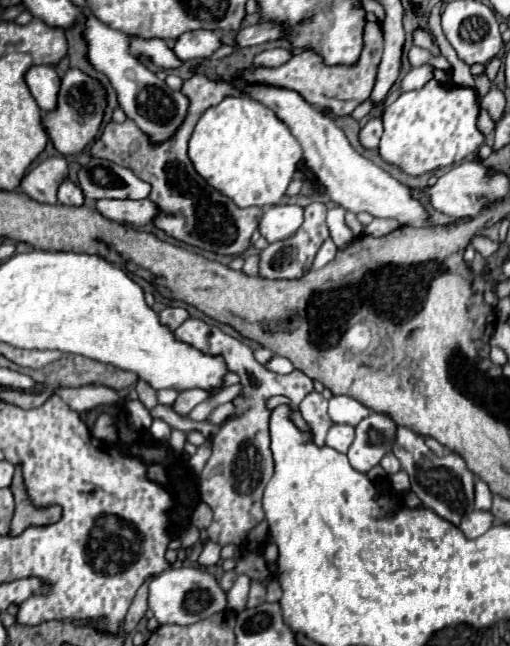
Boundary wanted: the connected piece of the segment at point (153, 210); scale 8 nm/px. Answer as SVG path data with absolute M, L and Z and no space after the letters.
M100 199L100 201L96 201L96 209L106 219L112 219L118 223L128 223L128 225L148 225L160 215L160 209L150 199L142 199L142 201Z

